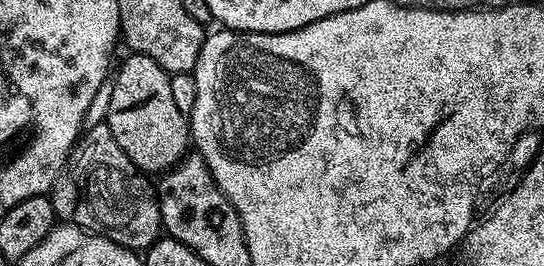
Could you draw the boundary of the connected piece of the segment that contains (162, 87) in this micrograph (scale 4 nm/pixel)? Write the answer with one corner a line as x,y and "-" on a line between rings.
138,54
128,55
128,60
113,76
113,96
109,99
106,124
117,138
117,146
144,174
162,174
175,167
188,155
191,139
191,125
188,117
177,110
173,94
169,90
171,76
153,58

